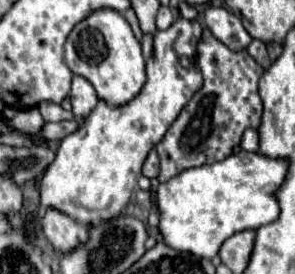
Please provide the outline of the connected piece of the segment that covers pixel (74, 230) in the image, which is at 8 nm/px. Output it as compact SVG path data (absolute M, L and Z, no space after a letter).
M49 207L41 217L41 227L45 237L61 253L71 251L75 245L87 241L87 227L73 221L73 217Z

